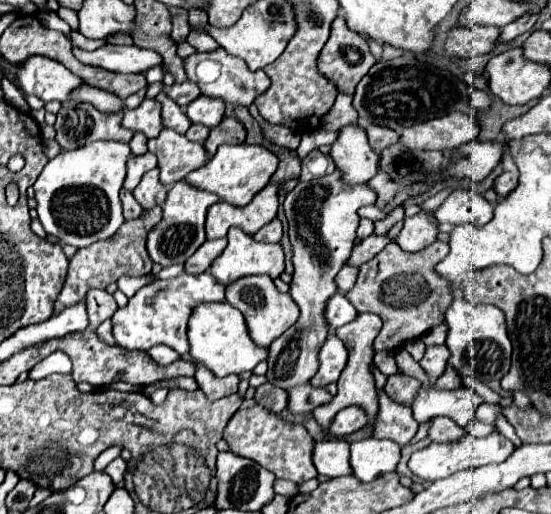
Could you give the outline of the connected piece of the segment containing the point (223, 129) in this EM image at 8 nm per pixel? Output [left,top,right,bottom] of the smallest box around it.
[205,118,245,156]

